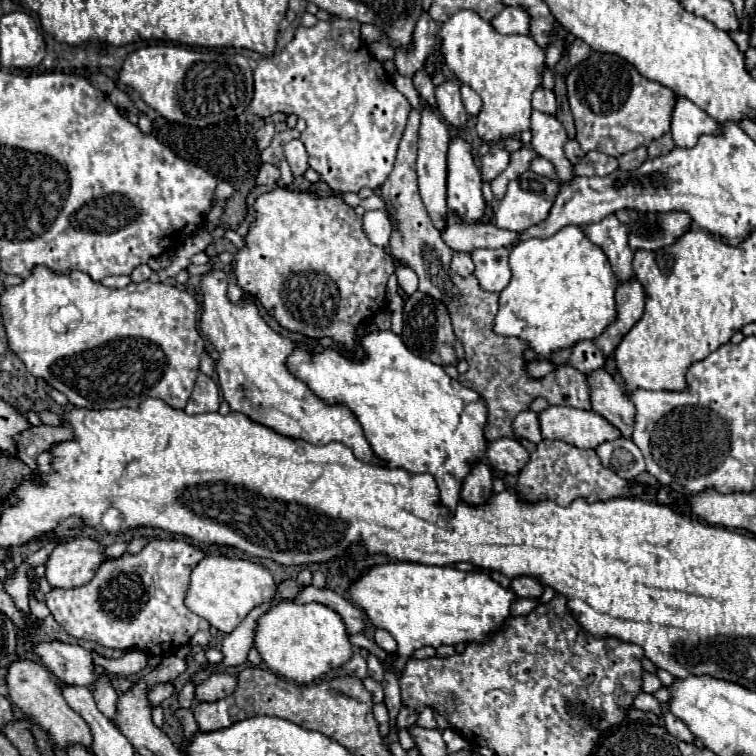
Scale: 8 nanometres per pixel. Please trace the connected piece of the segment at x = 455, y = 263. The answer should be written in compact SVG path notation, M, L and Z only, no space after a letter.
M454 251L452 255L452 271L462 275L462 277L468 277L474 273L474 263L472 263L472 255L470 253L464 253L464 251Z

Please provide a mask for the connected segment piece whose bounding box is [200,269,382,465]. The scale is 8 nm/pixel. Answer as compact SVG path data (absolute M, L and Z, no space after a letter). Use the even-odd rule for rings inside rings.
M210 269L202 277L200 329L220 353L216 371L220 373L220 389L224 399L230 403L230 409L244 413L256 423L272 427L286 437L304 439L308 443L352 443L352 451L356 453L356 457L382 465L382 461L372 453L368 441L362 435L360 423L354 419L354 413L348 407L322 403L322 399L318 399L306 387L306 383L294 379L294 375L286 371L286 355L290 355L290 343L294 341L270 329L262 319L256 303L230 303L228 283L230 275L222 269Z

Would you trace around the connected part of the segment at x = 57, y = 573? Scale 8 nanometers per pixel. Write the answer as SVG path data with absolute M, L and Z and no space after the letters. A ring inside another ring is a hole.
M74 539L56 545L46 561L46 579L50 587L72 589L86 585L106 561L102 551L104 547L94 539Z

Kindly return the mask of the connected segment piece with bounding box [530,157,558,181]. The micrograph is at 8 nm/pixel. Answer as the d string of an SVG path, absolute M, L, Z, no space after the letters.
M534 157L534 159L532 159L532 163L530 163L530 171L538 173L538 175L546 175L548 179L554 179L554 181L558 181L558 179L556 179L556 175L554 175L554 165L552 165L548 159Z

